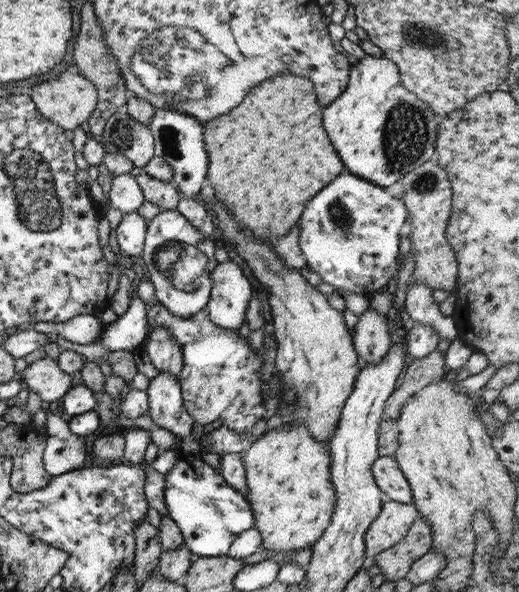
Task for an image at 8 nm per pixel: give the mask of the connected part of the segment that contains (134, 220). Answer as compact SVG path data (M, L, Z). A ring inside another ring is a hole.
M137 211L122 214L115 231L121 254L139 258L144 245L146 223L146 220Z

